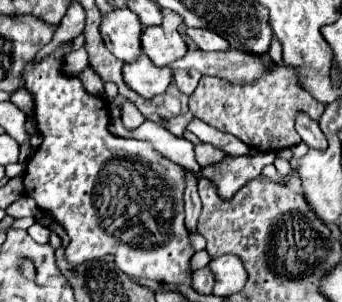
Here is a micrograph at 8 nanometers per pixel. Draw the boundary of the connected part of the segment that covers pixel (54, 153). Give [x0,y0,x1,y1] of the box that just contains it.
[23,44,195,284]

